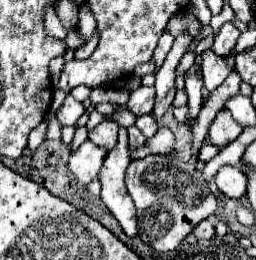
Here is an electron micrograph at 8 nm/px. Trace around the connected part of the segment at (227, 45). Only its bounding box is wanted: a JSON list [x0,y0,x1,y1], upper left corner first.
[213,23,239,57]

